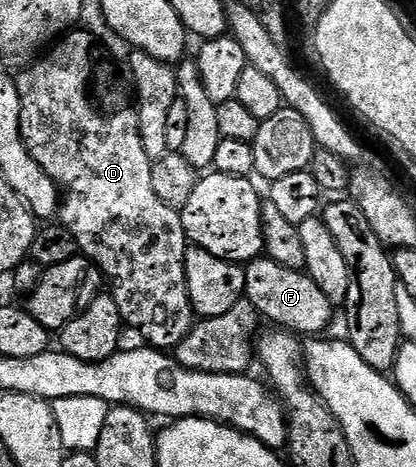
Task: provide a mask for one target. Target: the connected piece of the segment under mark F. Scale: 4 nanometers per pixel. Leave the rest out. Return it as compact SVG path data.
M268 258L250 260L244 269L244 299L253 303L258 317L265 319L266 316L273 323L270 325L305 338L313 338L324 333L321 331L332 322L335 305L329 301L327 294L323 294L323 290L319 290L308 272L287 270L287 266L279 266L279 262Z

